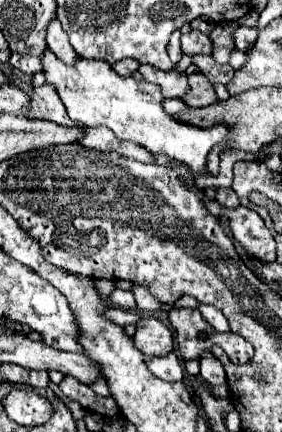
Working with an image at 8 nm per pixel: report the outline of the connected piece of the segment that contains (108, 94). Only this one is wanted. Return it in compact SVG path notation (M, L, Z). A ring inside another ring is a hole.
M46 48L42 54L42 72L46 74L46 84L52 84L56 94L60 96L72 122L84 126L108 126L118 140L136 142L144 146L150 154L168 154L170 158L176 158L198 172L206 172L208 152L230 132L226 130L226 126L214 126L210 130L204 130L174 120L162 108L164 96L158 84L122 78L104 60L78 58L78 62L70 66Z

